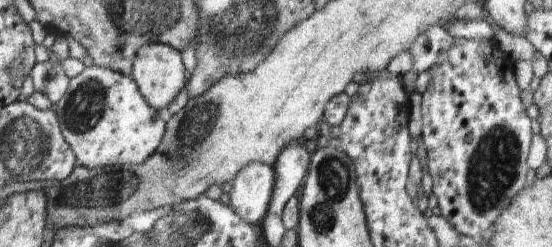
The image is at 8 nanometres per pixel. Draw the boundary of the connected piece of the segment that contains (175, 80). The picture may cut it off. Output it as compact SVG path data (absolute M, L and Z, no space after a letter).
M150 43L138 49L131 77L136 81L138 90L146 102L156 111L160 111L168 107L176 99L176 95L186 87L188 79L185 69L180 52L164 43Z

